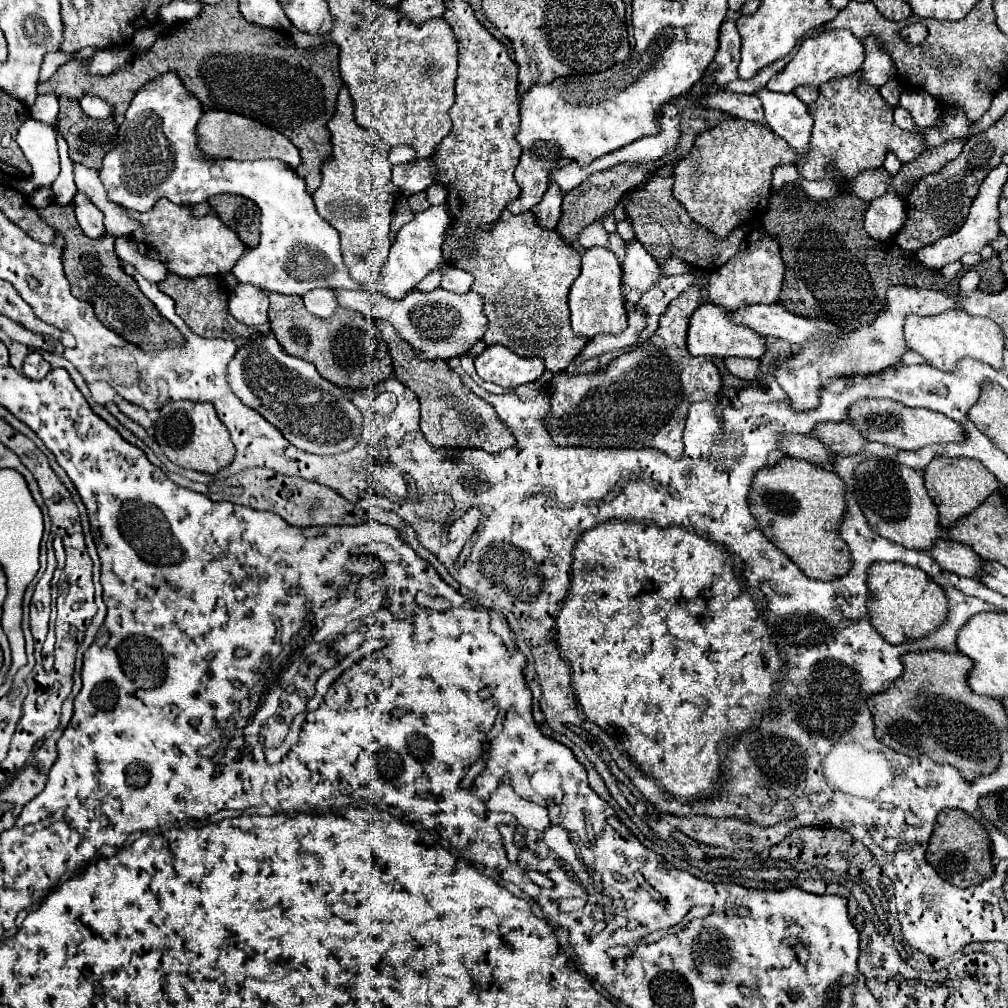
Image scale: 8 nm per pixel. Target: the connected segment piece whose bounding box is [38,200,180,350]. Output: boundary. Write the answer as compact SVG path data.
M52 200L46 208L38 208L38 214L66 242L62 264L66 278L72 286L72 294L78 300L90 302L104 326L112 328L116 334L130 340L132 344L138 344L144 350L156 350L162 348L162 344L180 342L180 332L176 330L176 326L156 310L156 306L140 292L136 280L122 270L118 254L114 250L116 238L112 238L110 234L104 234L100 238L88 238L76 222L74 204L60 206Z

